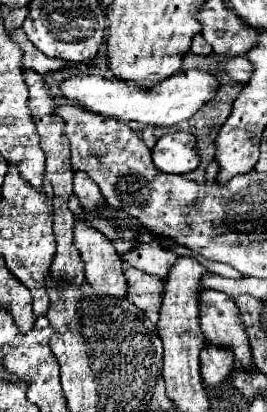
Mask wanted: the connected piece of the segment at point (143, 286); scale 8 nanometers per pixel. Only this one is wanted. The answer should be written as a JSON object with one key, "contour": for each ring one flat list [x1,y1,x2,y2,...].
{"contour":[[136,267,124,269,128,279,126,299,142,311,158,311,162,305,162,279,158,275,146,275]]}

